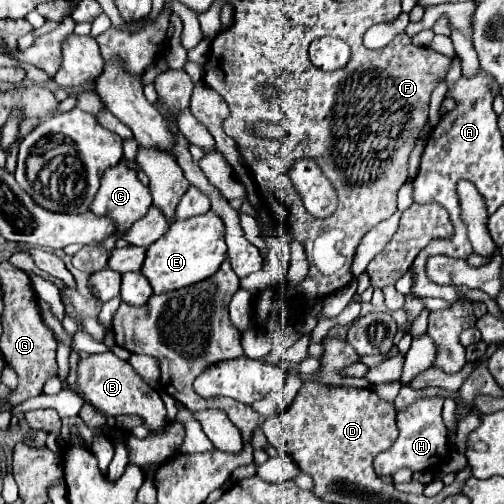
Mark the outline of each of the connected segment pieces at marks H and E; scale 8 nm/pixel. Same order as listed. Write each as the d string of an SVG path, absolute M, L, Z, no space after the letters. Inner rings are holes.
M430 396L430 398L418 398L408 408L398 410L396 426L398 426L400 434L388 450L384 450L376 456L374 472L378 476L392 476L402 466L406 466L414 472L430 470L430 468L434 470L446 460L446 456L448 456L448 434L446 434L444 422L442 422L442 404L444 404L444 396Z
M208 210L202 216L172 222L168 232L148 248L142 274L148 278L154 294L162 294L206 280L208 276L218 272L224 260L226 260L224 222L220 220L220 216Z

